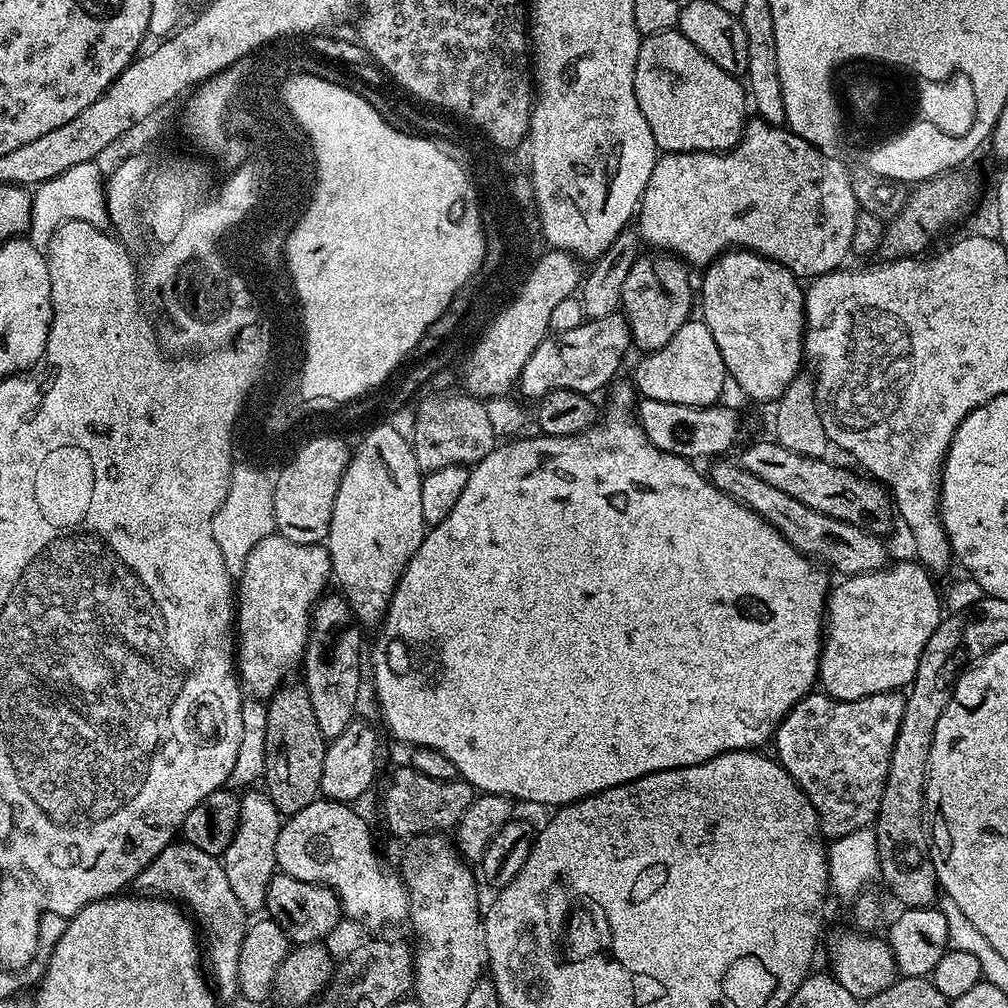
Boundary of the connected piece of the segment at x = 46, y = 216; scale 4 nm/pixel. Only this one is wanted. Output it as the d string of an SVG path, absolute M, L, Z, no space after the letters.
M91 160L82 162L78 166L70 166L70 170L39 185L32 198L32 227L30 229L32 245L41 250L47 249L54 229L60 228L71 220L86 222L94 225L95 228L103 229L108 224L108 210L104 206L105 187L106 176L99 172L96 163Z

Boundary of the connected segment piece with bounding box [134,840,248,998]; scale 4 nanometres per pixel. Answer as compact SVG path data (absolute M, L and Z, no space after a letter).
M176 840L160 851L158 858L154 858L150 866L139 873L134 886L142 891L139 893L143 895L183 903L202 929L204 958L207 965L208 962L210 964L208 970L217 993L222 998L232 995L235 997L239 991L238 955L248 925L248 913L235 897L234 890L227 881L223 863L217 857L207 854L206 851L198 849L188 841Z

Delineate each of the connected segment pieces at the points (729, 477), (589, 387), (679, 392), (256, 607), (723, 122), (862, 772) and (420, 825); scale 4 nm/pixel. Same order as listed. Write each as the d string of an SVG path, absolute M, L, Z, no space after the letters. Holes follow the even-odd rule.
M732 458L717 459L713 463L716 465L710 470L707 469L706 475L713 486L770 522L799 552L810 558L830 562L831 566L840 572L839 575L845 577L876 572L889 563L890 557L884 544L886 542L881 537L804 506L796 498L790 497L790 494L767 485L756 474L750 474L750 470L746 470L735 459L728 459Z
M615 314L600 319L585 319L584 323L566 330L549 334L530 354L530 362L522 366L518 381L518 392L538 402L554 390L574 390L585 394L596 394L599 388L607 389L608 380L617 379L616 371L632 344L632 332L623 315Z
M689 318L662 350L641 355L639 359L634 388L643 399L707 408L715 405L724 392L726 373L722 354L703 319Z
M273 534L262 538L262 542L258 542L258 546L254 546L254 550L250 550L250 558L246 558L246 566L242 570L242 574L238 578L238 599L234 604L234 628L238 633L238 639L234 644L234 663L238 669L239 679L242 681L243 687L248 688L253 697L268 698L272 693L277 691L285 683L284 679L291 674L292 671L301 667L304 658L304 648L308 644L308 629L312 626L312 610L316 606L317 600L325 595L327 584L330 584L332 575L332 563L328 557L327 547L319 544L299 544L298 542L290 542L285 536Z
M678 30L641 39L634 70L634 94L638 98L638 110L642 110L642 118L646 118L646 126L650 126L650 134L654 134L661 153L729 152L743 138L744 125L750 116L750 97L745 85L722 70L722 66L714 66L714 62Z
M813 690L784 715L783 722L776 728L775 759L787 770L790 778L794 778L806 798L810 798L825 837L837 838L869 827L880 813L882 790L890 770L890 754L902 722L904 697L905 693L897 690L870 694L857 700L834 700L823 691Z
M411 766L400 768L384 788L384 824L396 836L413 838L421 834L440 834L455 829L474 799L471 784L455 780L426 778ZM448 828L448 829L444 829Z

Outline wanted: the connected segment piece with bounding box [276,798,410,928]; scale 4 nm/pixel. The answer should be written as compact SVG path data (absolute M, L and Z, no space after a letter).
M318 798L281 823L276 847L276 867L283 875L307 884L325 884L340 897L345 917L368 928L407 921L410 916L408 890L399 871L380 864L368 824L351 803Z

